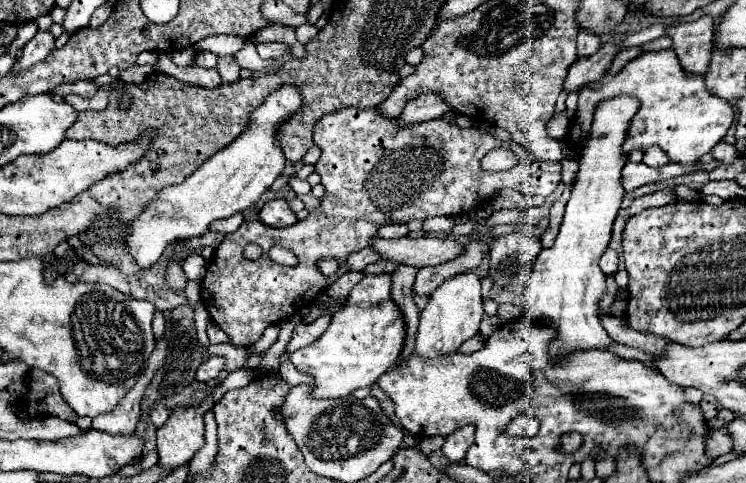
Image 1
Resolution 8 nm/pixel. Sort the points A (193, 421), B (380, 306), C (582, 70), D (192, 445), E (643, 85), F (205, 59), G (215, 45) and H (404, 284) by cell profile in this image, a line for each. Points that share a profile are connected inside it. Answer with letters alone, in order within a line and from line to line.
A D
B
C
E
F
G
H

